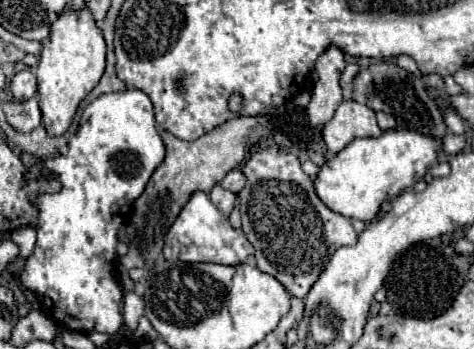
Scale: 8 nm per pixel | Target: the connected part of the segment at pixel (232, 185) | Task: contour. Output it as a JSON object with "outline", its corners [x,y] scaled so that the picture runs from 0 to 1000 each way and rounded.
{"outline":[[[504,481],[487,487],[487,493],[466,516],[466,533],[475,533],[475,544],[500,556],[500,550],[517,533],[517,504],[513,504],[513,493],[508,493]]]}

